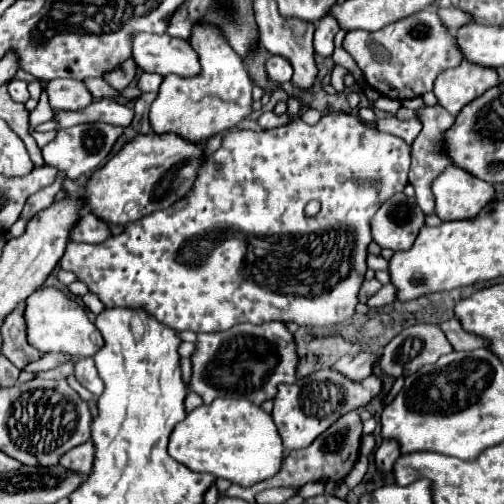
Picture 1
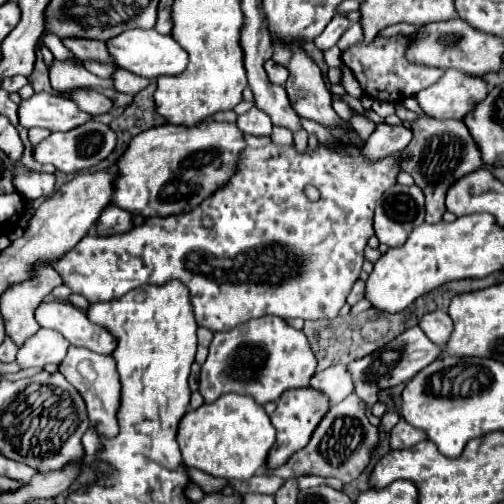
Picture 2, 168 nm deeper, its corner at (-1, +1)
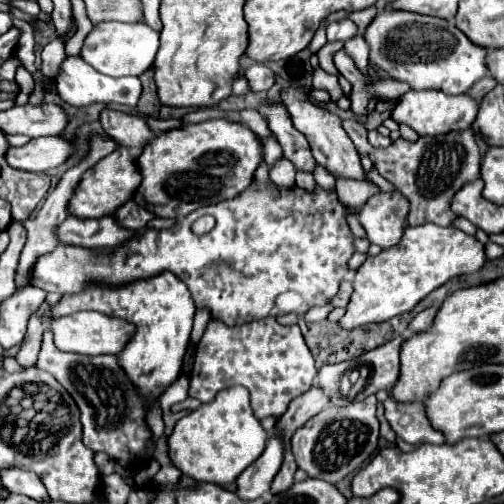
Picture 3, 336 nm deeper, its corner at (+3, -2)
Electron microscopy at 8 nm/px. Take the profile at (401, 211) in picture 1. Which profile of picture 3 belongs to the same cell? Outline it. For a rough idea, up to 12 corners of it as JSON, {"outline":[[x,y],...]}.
{"outline":[[400,191],[372,195],[358,219],[368,241],[400,243],[408,199]]}

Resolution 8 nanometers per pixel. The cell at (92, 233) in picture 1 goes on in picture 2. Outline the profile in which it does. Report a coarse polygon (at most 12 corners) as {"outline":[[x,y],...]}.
{"outline":[[108,206],[96,222],[100,236],[132,230],[132,214]]}

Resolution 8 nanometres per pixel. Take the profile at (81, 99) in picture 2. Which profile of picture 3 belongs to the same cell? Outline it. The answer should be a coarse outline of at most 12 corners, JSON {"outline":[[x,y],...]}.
{"outline":[[102,109],[100,123],[120,145],[140,151],[152,139],[138,115]]}

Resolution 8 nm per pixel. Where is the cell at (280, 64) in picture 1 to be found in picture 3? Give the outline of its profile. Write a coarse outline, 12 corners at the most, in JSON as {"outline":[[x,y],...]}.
{"outline":[[252,65],[244,73],[254,93],[268,91],[276,75],[268,65]]}

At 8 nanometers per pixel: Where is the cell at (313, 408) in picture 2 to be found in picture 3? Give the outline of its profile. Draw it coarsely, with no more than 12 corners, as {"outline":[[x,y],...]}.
{"outline":[[272,435],[264,453],[236,479],[238,497],[268,495],[284,461],[284,439]]}

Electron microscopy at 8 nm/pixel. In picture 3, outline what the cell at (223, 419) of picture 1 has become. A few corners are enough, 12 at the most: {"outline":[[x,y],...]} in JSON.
{"outline":[[222,389],[182,417],[172,463],[228,485],[262,455],[248,389]]}

